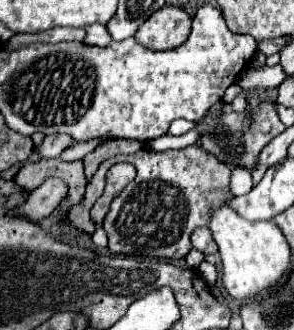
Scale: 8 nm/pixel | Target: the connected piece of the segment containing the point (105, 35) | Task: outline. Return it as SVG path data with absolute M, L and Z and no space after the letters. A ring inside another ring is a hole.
M91 24L85 28L87 36L85 36L85 44L95 44L95 46L107 46L109 42L113 42L113 38L109 38L109 32L105 30L105 26L101 24Z

